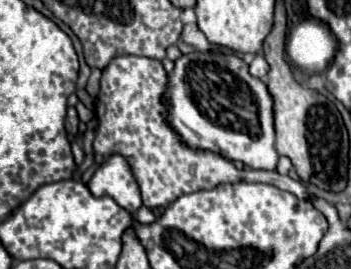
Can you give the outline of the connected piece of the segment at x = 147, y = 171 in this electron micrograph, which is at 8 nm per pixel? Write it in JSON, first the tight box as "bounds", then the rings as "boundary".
{"bounds":[81,56,307,208],"boundary":[[[119,56],[111,60],[111,64],[103,70],[101,92],[95,104],[99,128],[93,142],[93,150],[97,162],[83,173],[81,181],[84,184],[89,182],[95,168],[109,154],[123,154],[135,172],[143,204],[149,208],[159,208],[159,206],[165,208],[181,194],[211,190],[225,182],[263,182],[287,190],[297,198],[303,200],[307,198],[305,186],[297,180],[291,180],[289,176],[281,176],[273,170],[271,172],[251,170],[251,168],[237,170],[233,162],[225,160],[219,154],[187,148],[165,122],[167,108],[161,102],[165,86],[167,86],[167,72],[159,60],[141,58],[141,56]]]}

